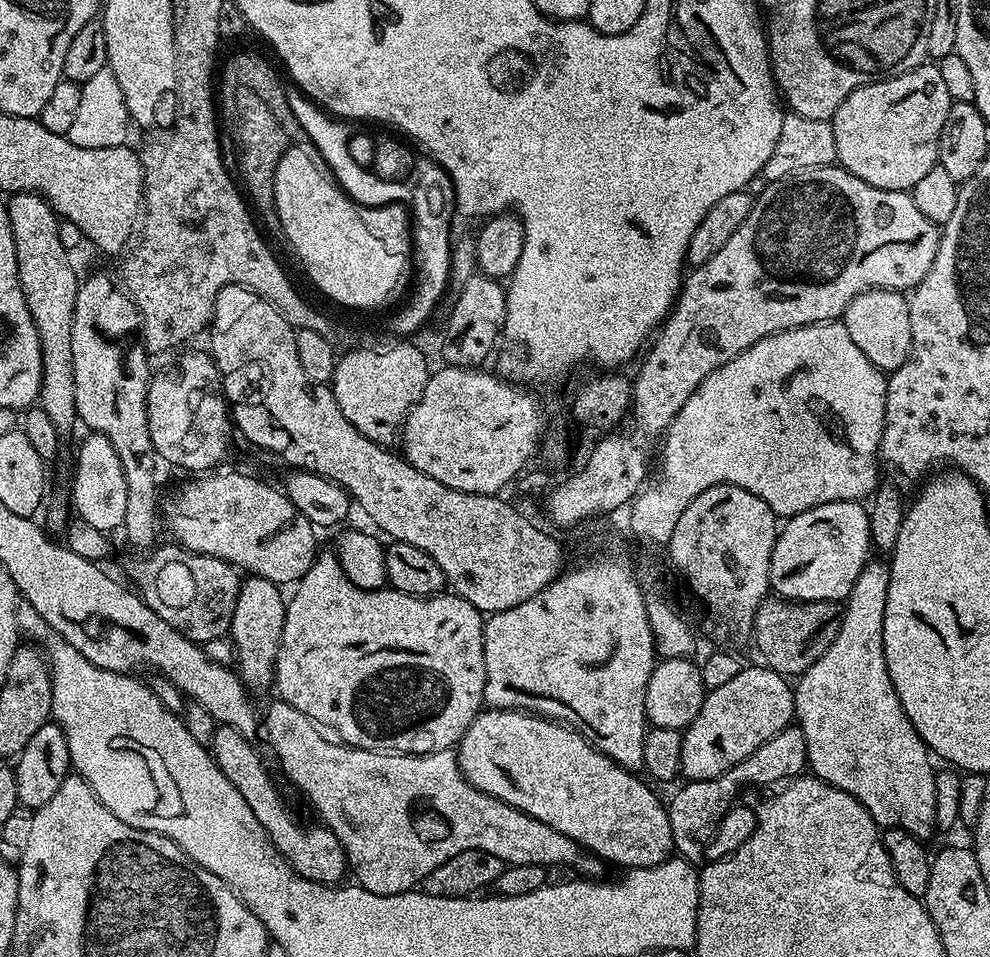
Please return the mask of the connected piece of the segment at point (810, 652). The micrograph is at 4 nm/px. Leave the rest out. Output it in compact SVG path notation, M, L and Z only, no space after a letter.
M765 598L758 606L758 614L752 623L751 635L756 636L756 648L764 655L763 663L785 678L799 677L826 650L830 650L830 642L838 638L838 626L842 626L842 608L834 600L782 600L779 598Z

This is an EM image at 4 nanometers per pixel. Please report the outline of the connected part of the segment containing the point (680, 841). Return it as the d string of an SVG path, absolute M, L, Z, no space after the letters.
M789 726L774 734L770 742L758 746L758 750L750 754L750 758L738 762L738 766L726 770L720 776L681 783L682 786L673 794L672 801L669 799L666 804L672 847L678 853L679 859L693 862L705 859L704 851L707 850L708 843L715 838L724 815L731 810L736 795L743 788L748 788L751 784L779 785L781 782L791 781L805 771L807 763L806 738L799 726Z

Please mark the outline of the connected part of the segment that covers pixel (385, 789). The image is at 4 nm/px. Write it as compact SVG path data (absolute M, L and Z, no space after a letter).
M282 699L273 700L273 704L268 708L268 713L264 716L264 740L268 743L269 750L276 755L276 760L280 763L285 778L298 791L304 792L305 798L312 803L313 810L320 815L317 816L319 823L329 828L338 838L338 842L342 842L342 850L348 859L351 875L356 875L353 876L355 883L359 884L361 888L370 890L374 894L402 894L413 891L417 886L423 885L424 880L430 874L430 870L438 870L438 866L442 866L442 862L454 858L454 854L462 854L462 850L482 850L486 854L494 854L494 858L503 860L505 865L542 864L553 866L552 864L572 864L579 858L580 852L582 853L581 845L575 844L570 838L566 838L566 834L558 834L558 830L546 826L546 822L538 822L538 818L530 818L530 814L526 814L522 810L518 810L514 806L510 806L474 787L464 777L457 753L453 749L447 748L441 752L431 752L421 756L403 756L400 752L375 752L365 748L354 748L351 744L337 742L335 739L332 739L333 741L327 740L323 736L325 733L322 731L321 725L313 722L306 714L302 714L302 710L294 710L294 706L290 706Z

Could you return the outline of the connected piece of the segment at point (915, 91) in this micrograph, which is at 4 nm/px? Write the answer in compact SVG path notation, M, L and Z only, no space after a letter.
M925 62L919 68L911 68L888 80L879 80L854 90L846 102L838 106L830 121L839 167L878 190L908 192L938 163L942 126L946 126L946 114L953 103L939 67L932 62Z

